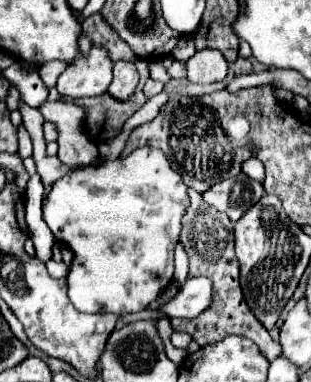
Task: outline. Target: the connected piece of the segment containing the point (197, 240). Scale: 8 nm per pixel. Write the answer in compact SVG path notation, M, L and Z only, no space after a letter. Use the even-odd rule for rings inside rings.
M189 190L191 206L187 208L187 214L183 216L183 230L181 230L181 244L189 254L189 278L191 276L205 276L213 280L213 304L201 312L201 316L195 316L191 320L171 320L173 328L179 332L187 332L193 336L193 340L199 346L207 346L213 342L223 340L225 336L237 334L251 338L261 354L273 362L281 354L281 344L273 342L265 326L253 316L249 306L245 304L241 286L239 286L239 262L233 252L233 222L213 206L209 206L199 192Z

